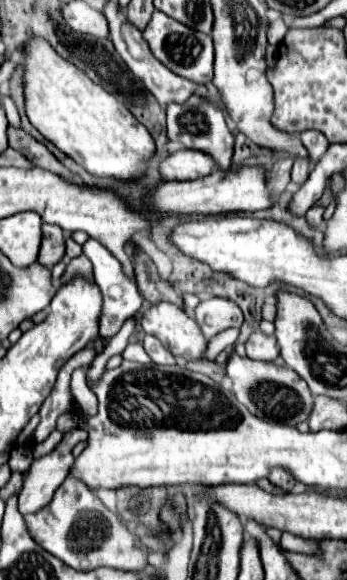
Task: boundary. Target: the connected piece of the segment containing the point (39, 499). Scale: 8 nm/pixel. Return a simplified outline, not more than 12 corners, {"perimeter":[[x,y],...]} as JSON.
{"perimeter":[[71,429],[55,451],[31,463],[19,495],[21,515],[51,503],[87,431]]}

